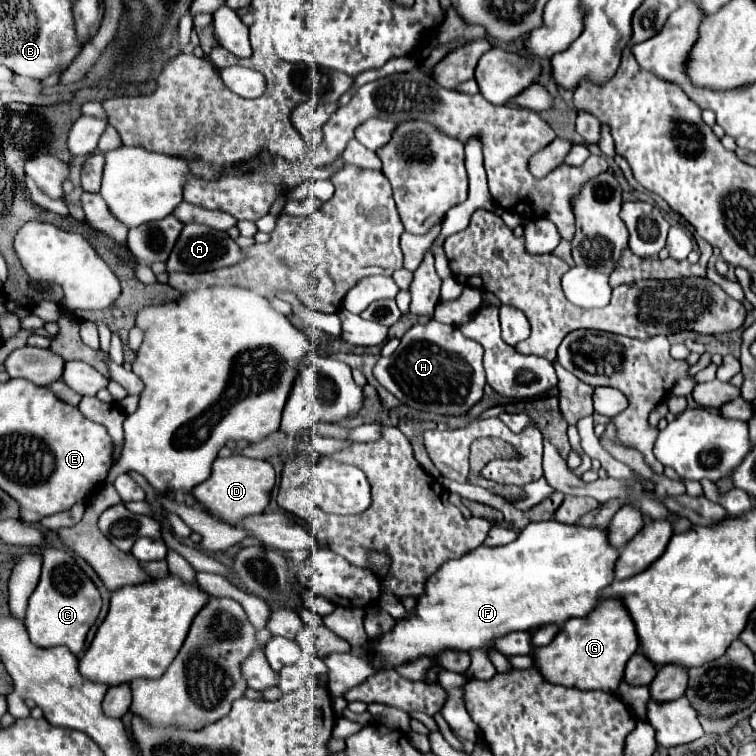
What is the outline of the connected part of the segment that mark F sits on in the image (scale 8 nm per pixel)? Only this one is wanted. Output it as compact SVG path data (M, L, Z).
M555 520L533 522L525 526L519 538L511 544L497 548L479 546L459 560L445 562L441 570L427 580L425 594L417 598L415 614L409 614L409 620L397 622L393 632L369 646L373 650L371 662L375 666L395 668L419 656L437 658L441 650L469 652L471 648L487 646L491 640L515 630L529 630L545 624L561 626L569 618L583 618L599 606L601 592L615 580L613 570L619 554L621 550L609 544L607 528L585 528Z

